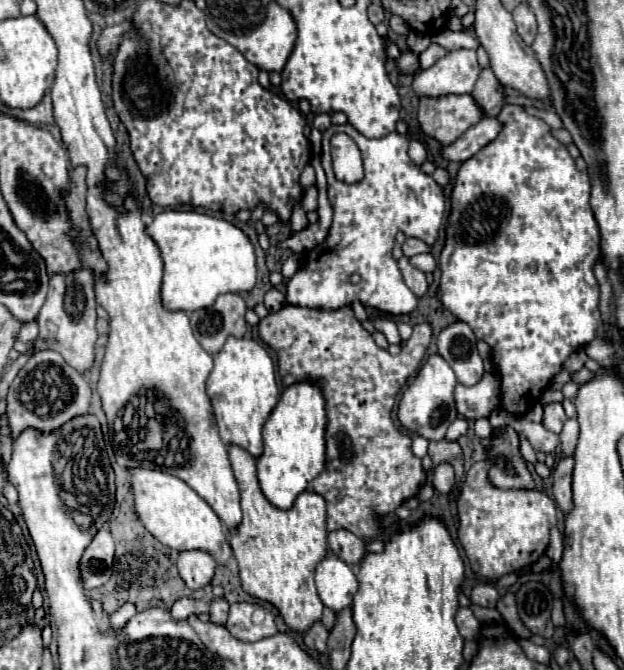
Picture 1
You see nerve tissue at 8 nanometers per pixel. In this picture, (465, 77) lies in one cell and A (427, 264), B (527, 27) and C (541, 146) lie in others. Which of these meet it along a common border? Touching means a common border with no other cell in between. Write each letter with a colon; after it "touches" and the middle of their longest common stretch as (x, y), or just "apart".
A: apart
B: apart
C: apart

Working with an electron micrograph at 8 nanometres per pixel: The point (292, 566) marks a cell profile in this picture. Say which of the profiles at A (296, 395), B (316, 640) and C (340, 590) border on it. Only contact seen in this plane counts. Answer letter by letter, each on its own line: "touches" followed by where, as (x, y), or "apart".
A: touches (266, 496)
B: touches (311, 625)
C: touches (314, 580)

